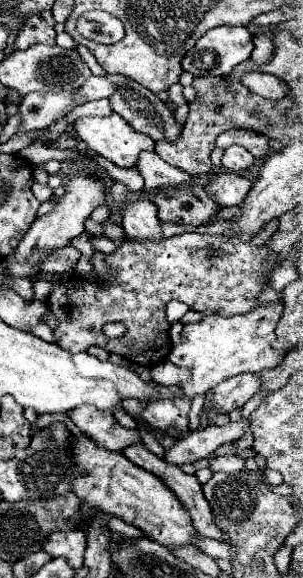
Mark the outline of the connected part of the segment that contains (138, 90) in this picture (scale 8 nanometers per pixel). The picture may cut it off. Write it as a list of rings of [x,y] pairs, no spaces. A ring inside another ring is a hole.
[[[136,81],[118,85],[108,99],[114,113],[124,117],[138,133],[144,133],[154,141],[176,139],[182,131],[174,119],[174,111]]]

